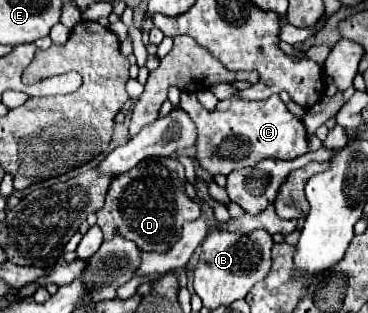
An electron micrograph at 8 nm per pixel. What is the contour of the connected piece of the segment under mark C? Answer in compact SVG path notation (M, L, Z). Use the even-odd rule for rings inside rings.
M181 93L181 109L187 111L197 125L197 161L211 175L229 175L233 169L253 167L265 157L289 161L307 153L307 131L279 95L271 95L263 101L231 97L219 101L213 111L207 111L197 101L195 93Z

